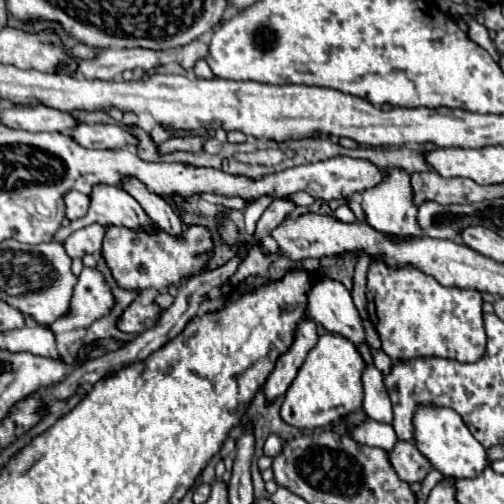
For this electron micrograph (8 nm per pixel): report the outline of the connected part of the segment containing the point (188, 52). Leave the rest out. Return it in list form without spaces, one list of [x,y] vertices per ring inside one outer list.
[[[196,40],[192,44],[188,44],[188,46],[184,46],[182,48],[182,68],[192,70],[194,62],[198,58],[206,58],[206,50],[208,50],[208,46],[202,44],[202,42],[196,42]]]

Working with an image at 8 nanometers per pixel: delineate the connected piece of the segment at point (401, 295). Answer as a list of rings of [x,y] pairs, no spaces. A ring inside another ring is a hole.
[[[374,260],[368,268],[366,298],[370,320],[382,340],[382,350],[394,364],[424,356],[476,362],[484,354],[484,312],[478,290],[446,288],[410,264],[392,268],[382,260]]]

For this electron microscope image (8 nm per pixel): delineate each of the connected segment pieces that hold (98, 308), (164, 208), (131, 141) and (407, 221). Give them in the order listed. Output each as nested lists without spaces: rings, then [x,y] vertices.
[[[84,268],[74,286],[74,294],[68,306],[68,312],[58,320],[48,324],[48,328],[58,334],[76,328],[88,328],[94,320],[102,318],[110,312],[114,298],[110,294],[104,276],[92,268]]]
[[[126,176],[122,180],[122,190],[126,190],[134,200],[144,208],[144,212],[158,224],[162,230],[170,234],[180,234],[182,232],[182,222],[180,218],[172,212],[172,208],[166,204],[166,200],[146,188],[144,182],[140,182],[134,176]]]
[[[76,124],[70,130],[74,142],[84,148],[130,148],[134,150],[136,138],[132,138],[122,126],[106,124]]]
[[[394,170],[390,174],[390,182],[382,182],[382,186],[376,186],[374,190],[366,190],[362,194],[362,210],[366,214],[366,224],[374,228],[376,232],[382,232],[386,238],[420,238],[422,228],[418,224],[418,210],[410,202],[410,174],[404,170]]]

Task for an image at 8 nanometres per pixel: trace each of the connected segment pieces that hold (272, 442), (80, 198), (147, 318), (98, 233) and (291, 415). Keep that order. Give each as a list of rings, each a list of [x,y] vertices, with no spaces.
[[[272,434],[272,436],[266,440],[266,444],[264,444],[264,452],[266,452],[268,456],[278,456],[280,450],[282,450],[282,438]]]
[[[68,192],[64,196],[64,214],[68,220],[76,220],[76,218],[82,218],[88,210],[88,204],[90,204],[90,198],[82,192]]]
[[[134,300],[118,318],[118,328],[128,334],[140,334],[146,330],[146,326],[154,326],[154,322],[160,316],[160,308],[156,304],[142,306],[138,300]]]
[[[100,224],[84,226],[76,232],[72,232],[64,240],[66,254],[70,258],[82,258],[84,254],[98,254],[100,246],[102,246],[102,238],[104,238],[104,228]]]
[[[338,334],[320,336],[318,344],[308,352],[302,368],[298,370],[296,380],[290,384],[284,396],[284,404],[280,410],[282,420],[290,426],[312,430],[328,426],[334,420],[358,410],[362,406],[362,370],[362,356],[356,352],[350,340]]]

